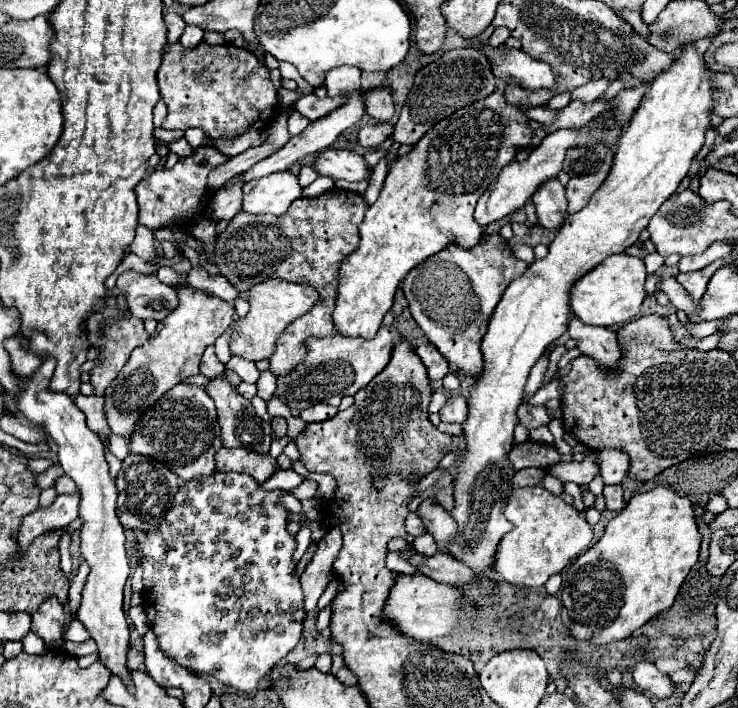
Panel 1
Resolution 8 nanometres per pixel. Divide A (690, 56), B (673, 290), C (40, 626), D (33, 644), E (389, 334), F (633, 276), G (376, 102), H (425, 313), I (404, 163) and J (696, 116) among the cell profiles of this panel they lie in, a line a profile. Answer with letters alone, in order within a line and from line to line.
A J
B
C
D
E
F
G
H
I

